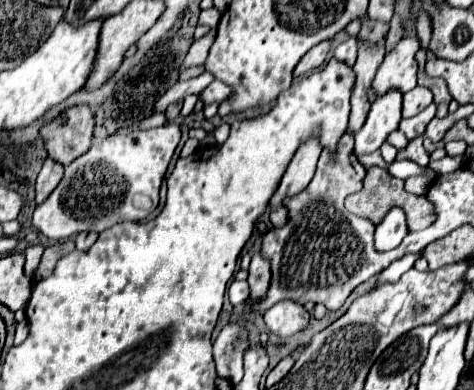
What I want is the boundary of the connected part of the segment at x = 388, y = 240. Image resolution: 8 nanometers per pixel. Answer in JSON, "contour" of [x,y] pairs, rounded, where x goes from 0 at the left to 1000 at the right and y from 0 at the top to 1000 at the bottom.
{"contour":[[[827,536],[814,562],[793,582],[793,613],[789,613],[789,638],[797,649],[810,649],[810,644],[827,644],[835,638],[852,603],[857,603],[857,556],[848,551],[848,536]]]}

